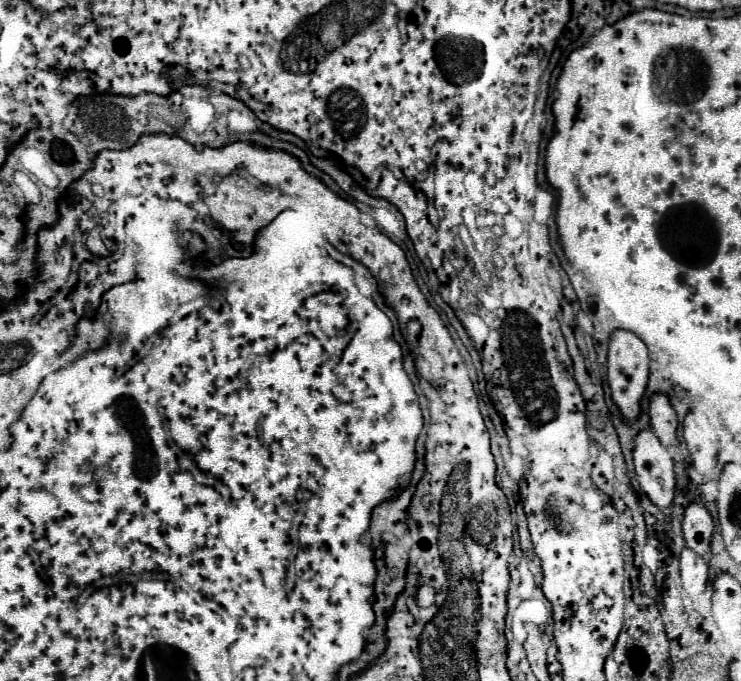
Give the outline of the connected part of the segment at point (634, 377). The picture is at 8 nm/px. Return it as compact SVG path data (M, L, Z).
M616 329L610 335L610 345L608 345L608 385L612 391L612 399L618 405L622 417L626 421L634 421L640 413L640 399L646 389L648 381L648 347L646 343L638 337L632 335L632 331Z

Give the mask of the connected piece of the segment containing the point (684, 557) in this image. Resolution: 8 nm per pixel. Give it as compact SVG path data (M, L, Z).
M684 547L680 553L680 573L682 573L682 587L686 591L702 593L708 583L708 565L700 559L692 549Z

